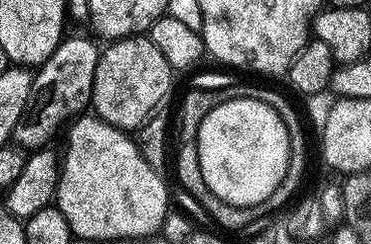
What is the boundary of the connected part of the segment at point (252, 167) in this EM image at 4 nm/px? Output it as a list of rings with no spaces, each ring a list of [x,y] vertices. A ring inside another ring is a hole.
[[[239,96],[209,110],[199,122],[196,144],[201,175],[217,198],[233,206],[248,208],[265,202],[287,173],[291,143],[278,107],[270,108],[266,99]]]

